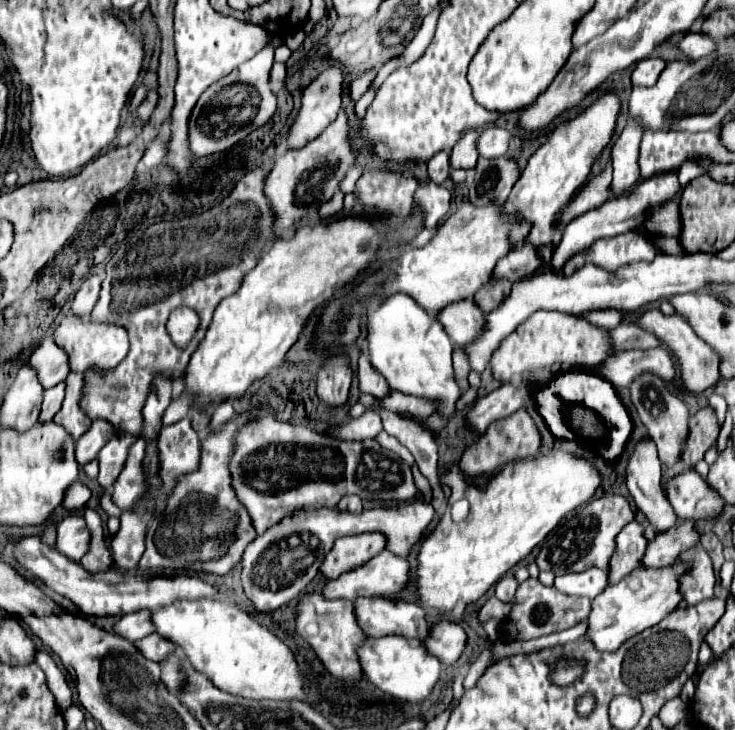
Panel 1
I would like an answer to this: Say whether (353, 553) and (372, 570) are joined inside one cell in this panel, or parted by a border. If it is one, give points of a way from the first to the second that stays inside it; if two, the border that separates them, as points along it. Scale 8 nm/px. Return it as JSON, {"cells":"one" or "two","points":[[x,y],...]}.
{"cells":"two","points":[[324,579],[337,579],[343,573],[364,565],[386,548]]}

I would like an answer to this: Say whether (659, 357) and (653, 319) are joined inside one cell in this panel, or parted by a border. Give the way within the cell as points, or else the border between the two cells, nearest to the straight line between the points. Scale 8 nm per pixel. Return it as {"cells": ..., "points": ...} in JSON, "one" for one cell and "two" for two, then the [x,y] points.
{"cells":"two","points":[[660,344],[665,344],[666,348],[669,349],[669,351],[672,353],[672,356],[674,357],[676,379]]}

